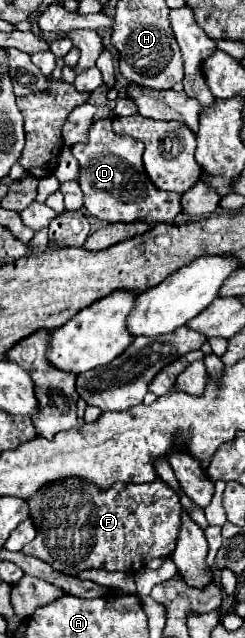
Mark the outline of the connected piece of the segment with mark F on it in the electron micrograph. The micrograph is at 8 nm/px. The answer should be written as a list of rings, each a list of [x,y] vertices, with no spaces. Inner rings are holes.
[[[67,478],[43,486],[33,498],[27,500],[27,504],[35,522],[37,536],[23,548],[23,554],[35,556],[47,562],[51,568],[71,576],[89,568],[121,570],[135,574],[145,568],[149,560],[173,554],[181,522],[179,496],[161,478],[149,484],[115,484],[107,490],[99,490],[95,484],[77,482],[77,478]]]

